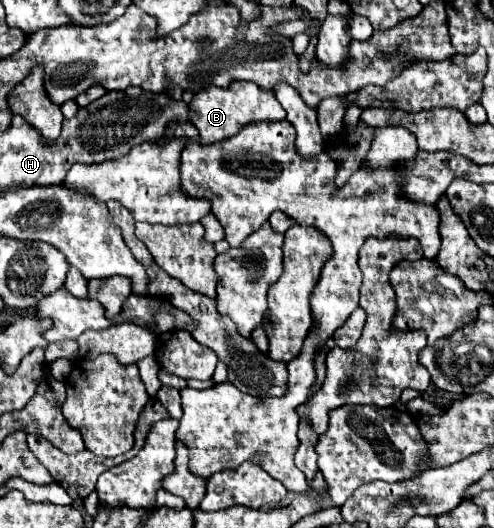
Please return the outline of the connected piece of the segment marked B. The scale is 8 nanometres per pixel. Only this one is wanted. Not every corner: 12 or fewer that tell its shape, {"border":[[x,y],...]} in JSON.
{"border":[[253,82],[205,86],[189,102],[201,144],[285,110]]}

